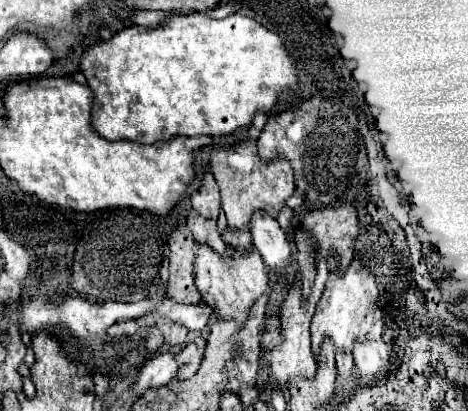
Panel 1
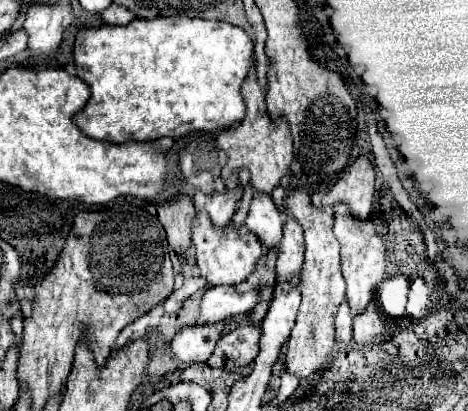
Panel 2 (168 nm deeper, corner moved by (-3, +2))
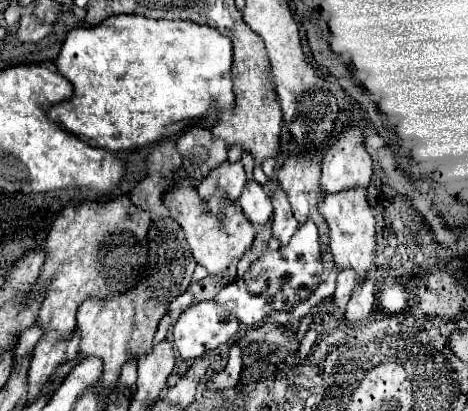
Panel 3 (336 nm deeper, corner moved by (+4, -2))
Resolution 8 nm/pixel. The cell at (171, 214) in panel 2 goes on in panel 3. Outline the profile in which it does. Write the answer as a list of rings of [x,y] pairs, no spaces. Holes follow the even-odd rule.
[[[174,140],[156,144],[152,154],[148,156],[148,176],[130,194],[132,204],[146,212],[152,212],[154,218],[168,216],[168,208],[164,206],[162,198],[166,188],[170,188],[176,182],[174,170],[180,164],[182,160],[176,152]]]

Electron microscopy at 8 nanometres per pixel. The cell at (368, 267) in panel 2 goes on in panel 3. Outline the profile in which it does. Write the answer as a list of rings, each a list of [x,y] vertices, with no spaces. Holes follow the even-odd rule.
[[[360,188],[328,194],[324,200],[320,200],[318,210],[330,222],[330,250],[336,266],[340,270],[352,268],[358,274],[358,282],[362,282],[374,266],[374,250],[376,250],[376,222],[366,200],[366,190]]]

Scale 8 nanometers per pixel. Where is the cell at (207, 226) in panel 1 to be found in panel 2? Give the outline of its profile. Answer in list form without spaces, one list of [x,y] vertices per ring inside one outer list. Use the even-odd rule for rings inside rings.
[[[241,184],[235,190],[225,190],[225,192],[213,192],[213,194],[203,194],[195,192],[195,208],[197,210],[207,210],[215,226],[227,226],[239,206],[239,200],[243,196]]]

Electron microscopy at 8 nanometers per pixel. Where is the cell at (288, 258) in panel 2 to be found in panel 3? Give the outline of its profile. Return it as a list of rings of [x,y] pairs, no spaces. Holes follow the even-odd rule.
[[[278,186],[274,196],[272,196],[272,204],[274,204],[274,216],[272,216],[272,236],[280,240],[282,246],[288,246],[290,238],[294,236],[294,232],[298,230],[298,222],[292,216],[288,198],[284,196],[284,190]]]

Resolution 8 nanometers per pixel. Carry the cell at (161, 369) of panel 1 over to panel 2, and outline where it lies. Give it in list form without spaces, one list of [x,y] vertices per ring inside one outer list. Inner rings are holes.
[[[225,320],[215,324],[191,324],[181,328],[171,342],[171,350],[185,364],[207,362],[219,336],[225,332]]]

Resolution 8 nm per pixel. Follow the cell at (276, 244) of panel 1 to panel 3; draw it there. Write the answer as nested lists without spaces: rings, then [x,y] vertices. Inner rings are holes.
[[[254,180],[246,184],[238,204],[240,204],[242,214],[248,218],[248,222],[252,222],[256,226],[264,226],[264,224],[272,222],[272,218],[270,218],[272,216],[272,202],[266,196],[264,188],[260,184],[256,184]]]

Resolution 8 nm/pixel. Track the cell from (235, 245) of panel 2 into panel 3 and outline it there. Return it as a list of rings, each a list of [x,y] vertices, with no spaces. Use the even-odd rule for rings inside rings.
[[[176,184],[164,196],[164,206],[170,210],[170,216],[182,226],[196,262],[204,266],[208,274],[220,274],[230,268],[230,264],[240,260],[254,242],[256,228],[252,228],[252,224],[244,220],[244,214],[236,204],[216,204],[216,200],[212,200],[212,204],[204,208],[204,204],[200,204],[200,198],[196,196],[196,188],[192,188],[190,184]]]

